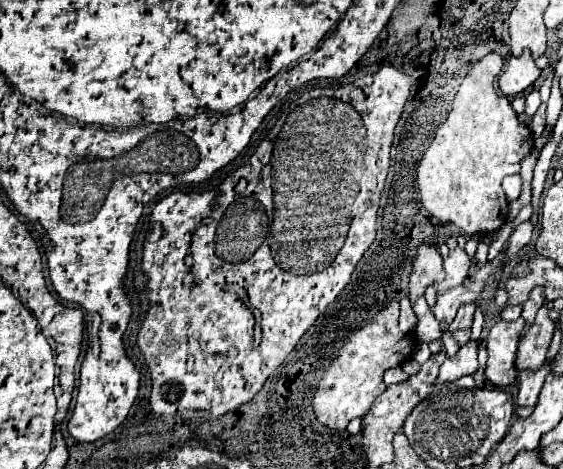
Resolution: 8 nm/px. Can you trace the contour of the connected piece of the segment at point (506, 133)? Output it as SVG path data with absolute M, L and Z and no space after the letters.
M488 53L484 59L474 63L474 67L468 71L464 81L458 87L458 93L452 103L450 121L444 121L438 131L436 139L432 141L430 149L420 161L420 179L422 179L422 205L426 211L440 219L450 221L458 229L462 229L466 235L492 235L496 233L508 219L508 199L502 189L502 179L508 175L518 173L518 163L532 153L534 147L534 135L532 131L518 121L510 99L500 95L496 87L496 79L502 71L504 59L498 53Z

